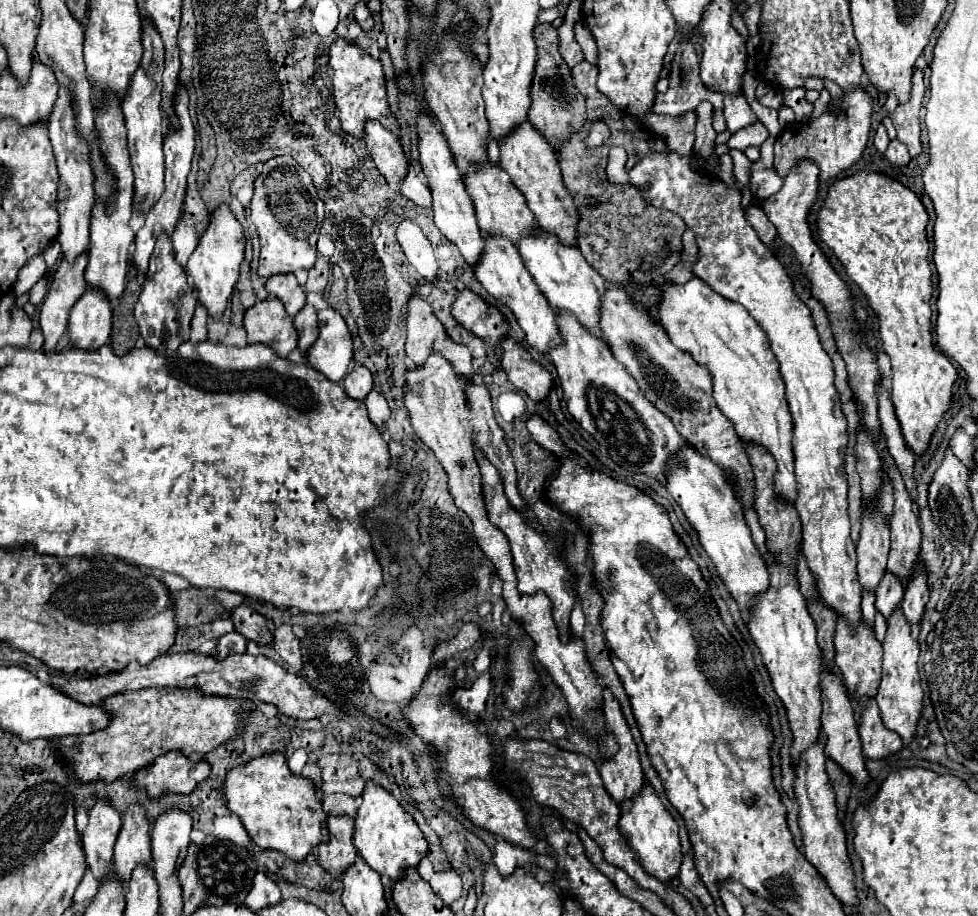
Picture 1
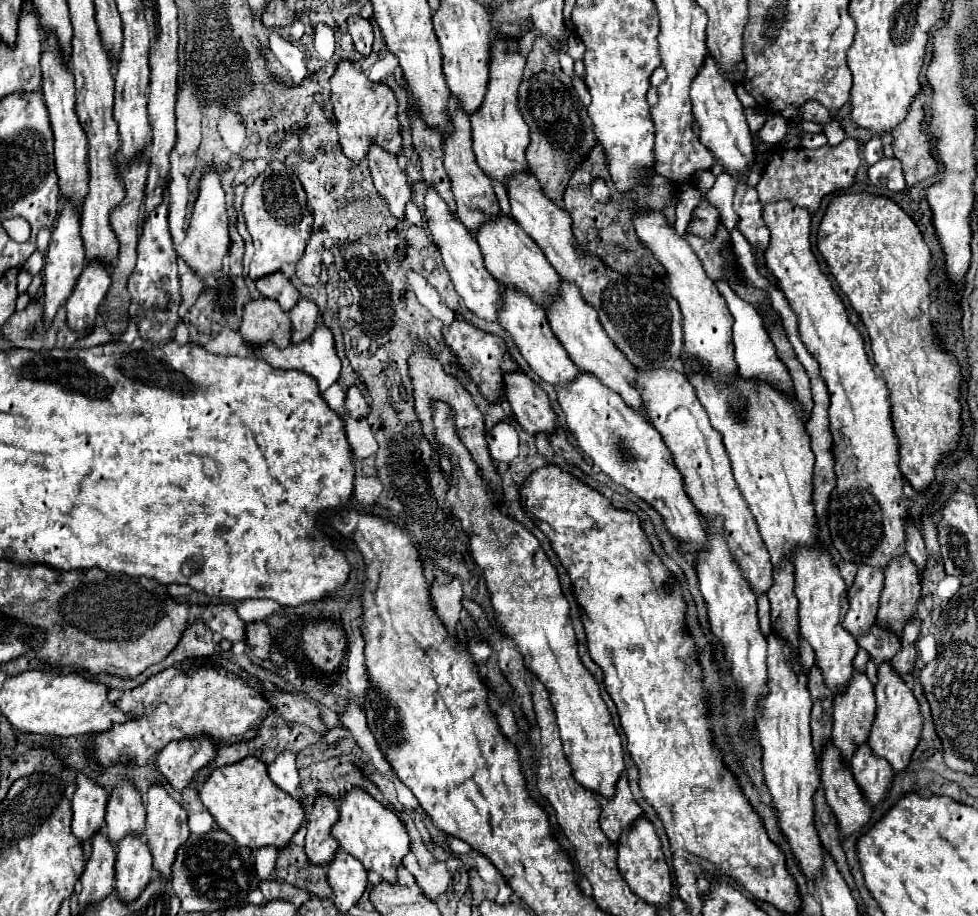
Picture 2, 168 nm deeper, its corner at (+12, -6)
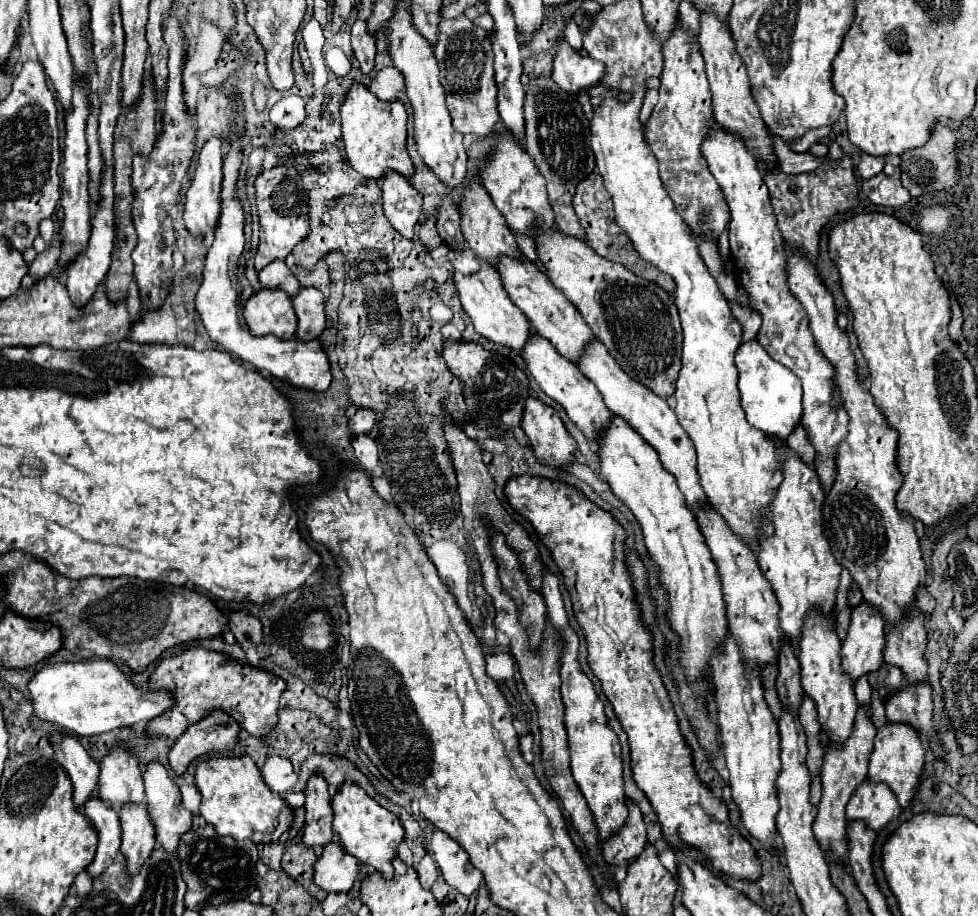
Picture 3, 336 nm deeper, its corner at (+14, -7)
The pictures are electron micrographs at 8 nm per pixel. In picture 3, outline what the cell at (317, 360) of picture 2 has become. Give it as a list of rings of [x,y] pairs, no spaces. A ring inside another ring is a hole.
[[[231,94],[229,100],[235,104],[235,116],[229,120],[231,134],[229,134],[229,150],[223,160],[223,188],[221,188],[221,214],[219,222],[215,226],[215,240],[207,252],[207,262],[203,268],[203,282],[197,292],[197,312],[203,320],[203,326],[209,334],[209,338],[219,344],[229,354],[241,358],[243,362],[255,366],[261,372],[273,374],[281,380],[291,382],[293,386],[301,386],[307,390],[327,390],[331,384],[331,370],[325,350],[321,348],[319,340],[301,342],[301,340],[281,340],[273,334],[265,336],[253,336],[247,328],[247,322],[243,318],[243,304],[241,304],[241,284],[237,280],[237,266],[239,256],[245,246],[245,212],[243,206],[235,194],[239,168],[243,160],[243,148],[241,138],[245,132],[245,118],[243,118],[243,104],[237,94]]]

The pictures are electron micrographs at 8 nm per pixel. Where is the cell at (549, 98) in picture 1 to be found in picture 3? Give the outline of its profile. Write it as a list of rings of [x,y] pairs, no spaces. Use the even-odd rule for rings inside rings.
[[[533,78],[525,88],[525,150],[547,182],[549,204],[555,212],[555,226],[571,238],[585,238],[585,230],[573,210],[575,188],[595,170],[595,156],[589,146],[591,130],[579,102],[573,102],[551,78]]]

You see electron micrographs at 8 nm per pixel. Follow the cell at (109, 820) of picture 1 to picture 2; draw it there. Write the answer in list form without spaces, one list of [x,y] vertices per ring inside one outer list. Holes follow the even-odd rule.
[[[77,775],[77,791],[73,795],[73,835],[81,845],[87,845],[93,835],[103,829],[107,793],[85,775]]]

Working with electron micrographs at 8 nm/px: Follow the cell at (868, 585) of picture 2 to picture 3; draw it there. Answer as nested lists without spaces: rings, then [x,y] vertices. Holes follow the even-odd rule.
[[[863,602],[853,608],[851,624],[847,630],[847,640],[841,648],[841,666],[843,672],[855,682],[861,674],[871,674],[879,670],[885,650],[885,628],[883,618]]]

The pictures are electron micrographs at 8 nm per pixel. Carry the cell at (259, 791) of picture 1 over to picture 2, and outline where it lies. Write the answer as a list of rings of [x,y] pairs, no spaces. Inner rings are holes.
[[[245,757],[239,763],[215,769],[201,787],[199,797],[221,829],[227,831],[237,845],[251,849],[267,845],[283,849],[305,823],[303,805],[269,779],[267,765],[257,757]]]

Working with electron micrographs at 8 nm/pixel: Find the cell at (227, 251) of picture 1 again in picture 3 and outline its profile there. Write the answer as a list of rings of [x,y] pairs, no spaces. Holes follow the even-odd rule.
[[[211,138],[205,142],[205,146],[199,152],[199,164],[197,172],[193,176],[191,188],[187,190],[187,202],[185,202],[185,226],[193,236],[207,236],[219,218],[219,192],[221,192],[221,166],[223,166],[223,154],[221,154],[221,138]]]

